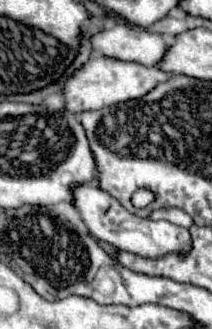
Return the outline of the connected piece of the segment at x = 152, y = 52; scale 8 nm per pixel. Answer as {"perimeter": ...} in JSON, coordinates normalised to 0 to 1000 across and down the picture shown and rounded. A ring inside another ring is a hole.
{"perimeter":[[[557,70],[519,88],[481,88],[425,112],[434,149],[491,173],[566,185],[642,185],[660,198],[745,198],[792,131],[764,106],[642,94],[594,70]]]}

